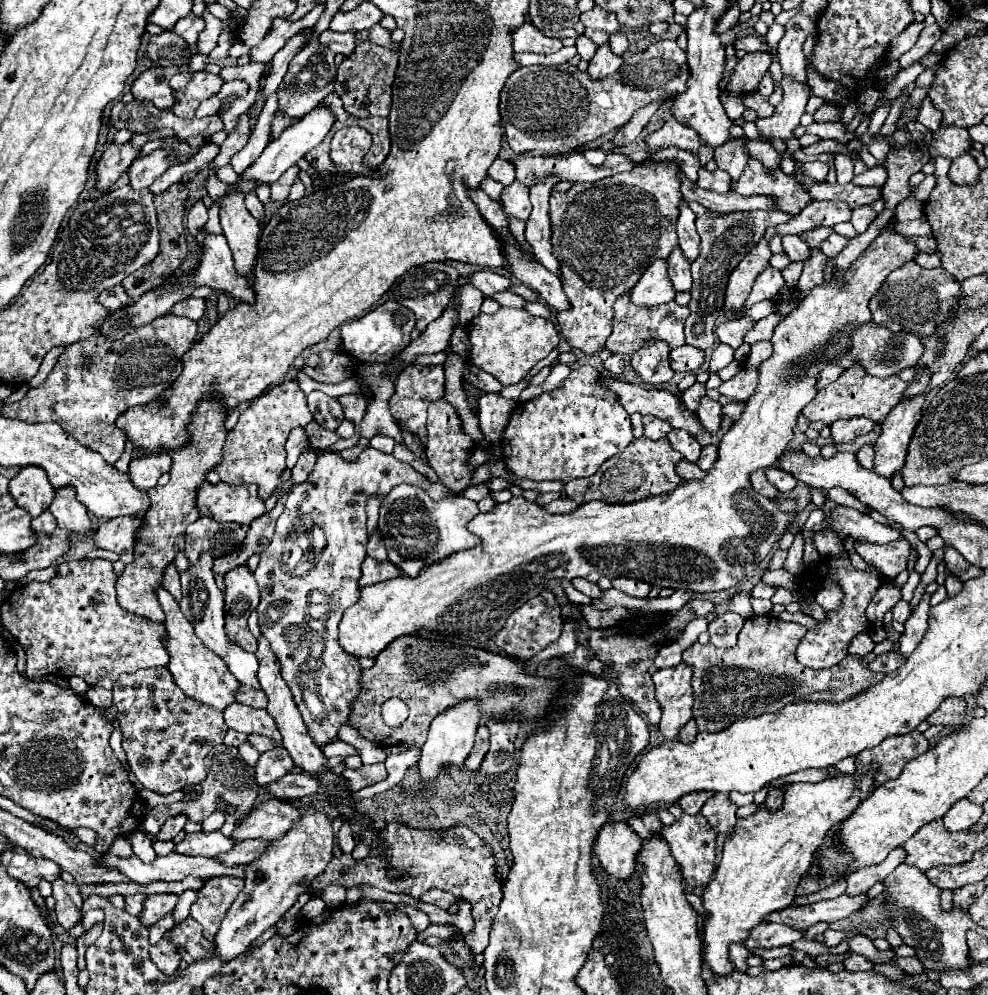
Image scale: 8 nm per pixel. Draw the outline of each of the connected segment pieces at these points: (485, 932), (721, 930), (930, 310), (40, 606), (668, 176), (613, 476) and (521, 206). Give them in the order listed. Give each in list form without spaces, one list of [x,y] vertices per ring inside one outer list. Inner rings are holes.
[[[386,823],[378,831],[380,843],[384,849],[378,855],[368,855],[362,861],[356,861],[352,855],[334,857],[328,863],[328,869],[312,881],[312,889],[324,889],[328,885],[372,885],[378,889],[386,889],[390,893],[404,893],[412,897],[422,897],[430,889],[442,889],[454,893],[460,901],[468,901],[472,905],[474,929],[464,935],[464,943],[472,951],[472,955],[482,953],[488,947],[490,925],[498,913],[502,899],[502,883],[496,877],[496,861],[494,849],[468,825],[460,823],[450,829],[414,829],[402,823]],[[388,869],[404,871],[402,877],[388,877]]]
[[[870,769],[858,781],[844,775],[826,779],[822,783],[792,783],[784,787],[782,807],[770,811],[758,805],[754,815],[736,819],[730,839],[724,843],[722,861],[714,879],[704,889],[704,909],[710,913],[704,921],[704,961],[718,973],[732,973],[734,965],[728,961],[728,945],[742,943],[750,929],[764,921],[772,911],[792,905],[796,887],[802,875],[812,865],[812,855],[822,843],[828,829],[854,813],[854,809],[874,791],[874,777],[878,769]]]
[[[908,263],[892,271],[880,289],[878,297],[872,299],[872,321],[888,325],[894,331],[910,331],[916,335],[932,335],[936,325],[946,319],[954,305],[958,305],[956,295],[960,293],[960,283],[950,277],[942,267],[922,269],[918,263]]]
[[[106,559],[68,561],[60,565],[58,577],[18,587],[2,603],[2,627],[22,645],[26,653],[26,675],[30,679],[40,679],[50,673],[66,679],[76,675],[90,687],[112,689],[114,681],[124,673],[168,665],[168,651],[164,649],[164,623],[148,621],[118,605],[112,563]]]
[[[676,163],[640,165],[630,173],[618,173],[596,183],[578,183],[568,191],[552,191],[550,195],[550,225],[552,253],[560,263],[560,281],[568,297],[570,309],[558,311],[558,331],[570,347],[578,347],[586,355],[596,355],[612,333],[614,301],[630,291],[646,265],[656,259],[668,259],[676,241],[676,213],[682,203]]]
[[[646,437],[634,439],[622,453],[616,457],[610,457],[596,475],[588,479],[576,479],[572,483],[566,483],[564,489],[568,493],[568,499],[578,501],[578,503],[588,503],[594,499],[608,501],[608,503],[632,503],[640,501],[648,495],[664,495],[676,489],[676,483],[684,481],[682,477],[676,475],[674,467],[682,459],[678,451],[670,447],[668,439],[660,441],[648,441]]]
[[[514,181],[512,185],[504,187],[502,191],[502,201],[504,201],[504,211],[508,217],[516,217],[522,221],[528,221],[530,211],[532,211],[532,203],[528,199],[528,187],[520,181]]]

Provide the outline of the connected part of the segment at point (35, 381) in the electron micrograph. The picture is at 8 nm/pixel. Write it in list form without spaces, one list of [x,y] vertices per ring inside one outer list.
[[[64,346],[55,347],[46,354],[38,373],[26,384],[28,389],[38,387],[38,385],[41,385],[46,380],[56,363],[57,358],[62,354],[64,349]]]

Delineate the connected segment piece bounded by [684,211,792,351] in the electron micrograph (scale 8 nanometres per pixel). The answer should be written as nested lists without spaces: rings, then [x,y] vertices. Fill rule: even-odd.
[[[706,211],[702,217],[696,219],[696,231],[700,235],[700,255],[692,261],[692,289],[690,289],[690,317],[686,319],[684,325],[684,335],[686,335],[686,345],[692,345],[696,349],[710,349],[714,345],[714,323],[718,319],[718,315],[722,313],[722,305],[724,305],[724,289],[728,283],[728,277],[732,273],[732,269],[740,263],[740,259],[744,259],[744,255],[762,239],[762,233],[768,227],[776,227],[780,223],[786,223],[788,217],[786,213],[780,211],[748,211],[748,213],[714,213],[714,211]]]

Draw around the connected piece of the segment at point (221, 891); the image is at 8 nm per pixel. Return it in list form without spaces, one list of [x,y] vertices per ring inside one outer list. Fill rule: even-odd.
[[[214,877],[206,881],[204,889],[200,889],[198,901],[194,901],[190,909],[190,917],[202,925],[204,937],[208,941],[214,941],[214,935],[218,933],[224,915],[228,913],[230,905],[242,889],[244,879],[236,877]]]

